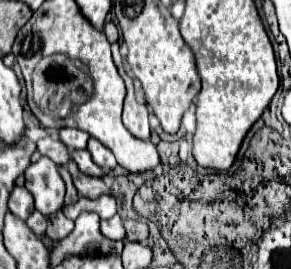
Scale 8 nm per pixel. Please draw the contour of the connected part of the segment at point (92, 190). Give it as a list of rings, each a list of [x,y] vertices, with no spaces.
[[[70,162],[68,164],[68,170],[72,174],[72,180],[74,180],[74,186],[78,190],[80,196],[84,198],[98,198],[102,194],[112,194],[108,184],[104,182],[104,178],[94,178],[94,176],[86,176],[78,170],[76,162]]]

